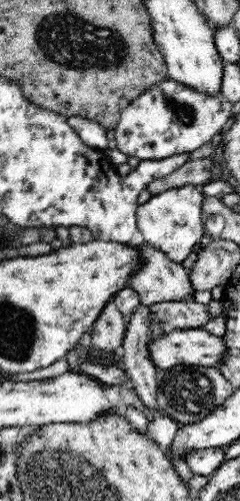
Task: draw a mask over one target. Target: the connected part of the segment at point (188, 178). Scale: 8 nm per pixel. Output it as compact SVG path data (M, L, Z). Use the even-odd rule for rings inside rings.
M209 158L189 161L163 178L151 182L146 190L151 195L157 195L171 188L181 188L184 185L203 186L212 176L213 162Z

